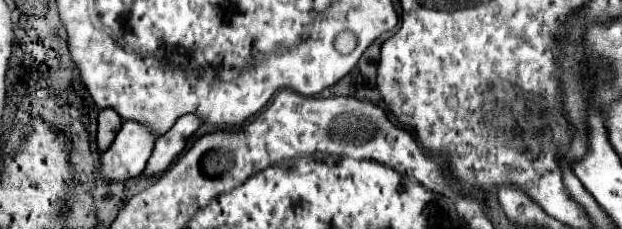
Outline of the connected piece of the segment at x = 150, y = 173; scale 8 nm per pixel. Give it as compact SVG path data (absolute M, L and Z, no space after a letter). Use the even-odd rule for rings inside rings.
M183 115L181 119L177 119L177 123L155 141L155 149L151 153L151 159L147 161L147 167L143 171L145 177L155 177L161 175L171 163L173 159L183 151L187 139L199 129L201 121L195 115Z

